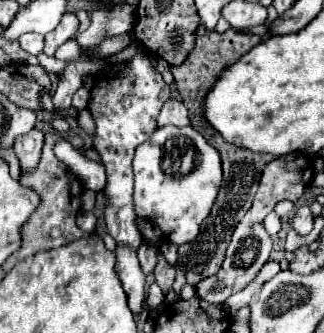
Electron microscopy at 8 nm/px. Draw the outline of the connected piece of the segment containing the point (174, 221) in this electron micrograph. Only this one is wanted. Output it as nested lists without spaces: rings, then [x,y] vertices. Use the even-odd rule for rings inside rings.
[[[157,127],[155,133],[139,145],[135,151],[132,162],[134,173],[133,205],[135,213],[143,219],[153,221],[163,235],[173,245],[183,245],[187,241],[193,241],[199,231],[201,223],[211,213],[211,207],[215,203],[215,197],[219,193],[223,171],[221,171],[221,157],[215,147],[211,147],[203,135],[199,135],[193,127]],[[167,141],[189,141],[195,149],[195,165],[187,175],[175,175],[163,171],[163,147]]]

